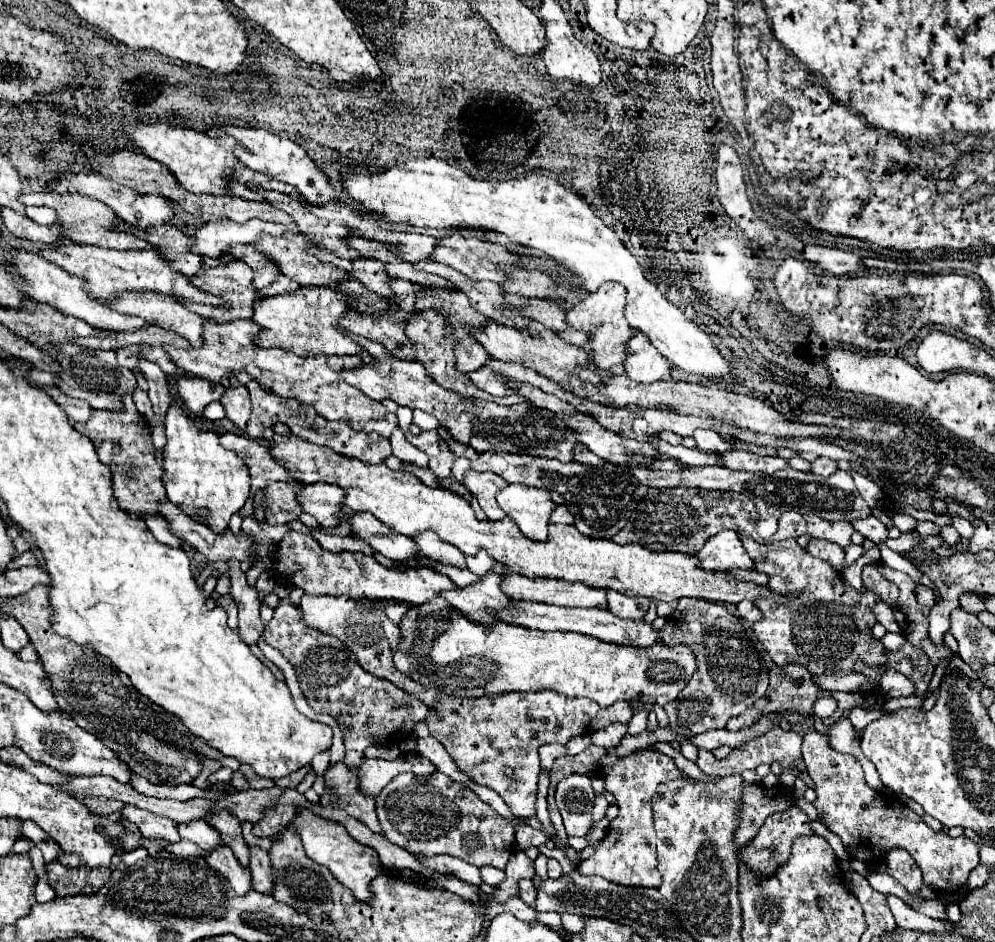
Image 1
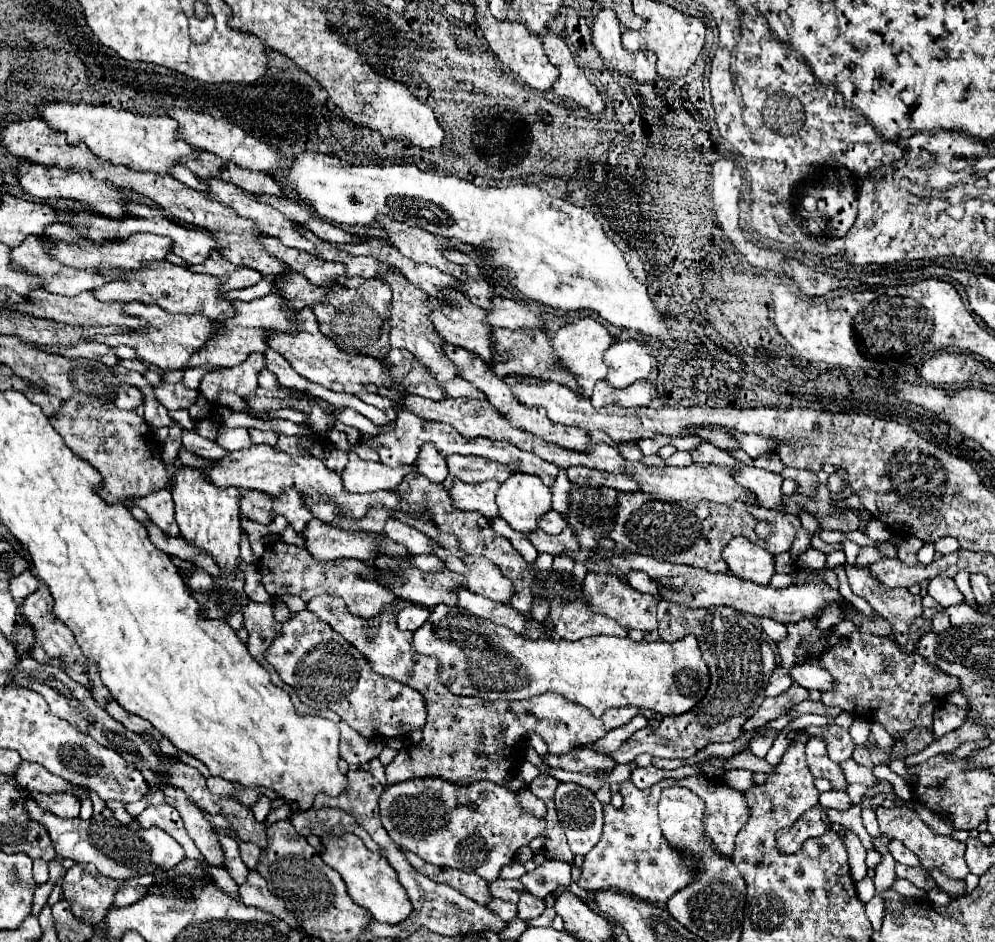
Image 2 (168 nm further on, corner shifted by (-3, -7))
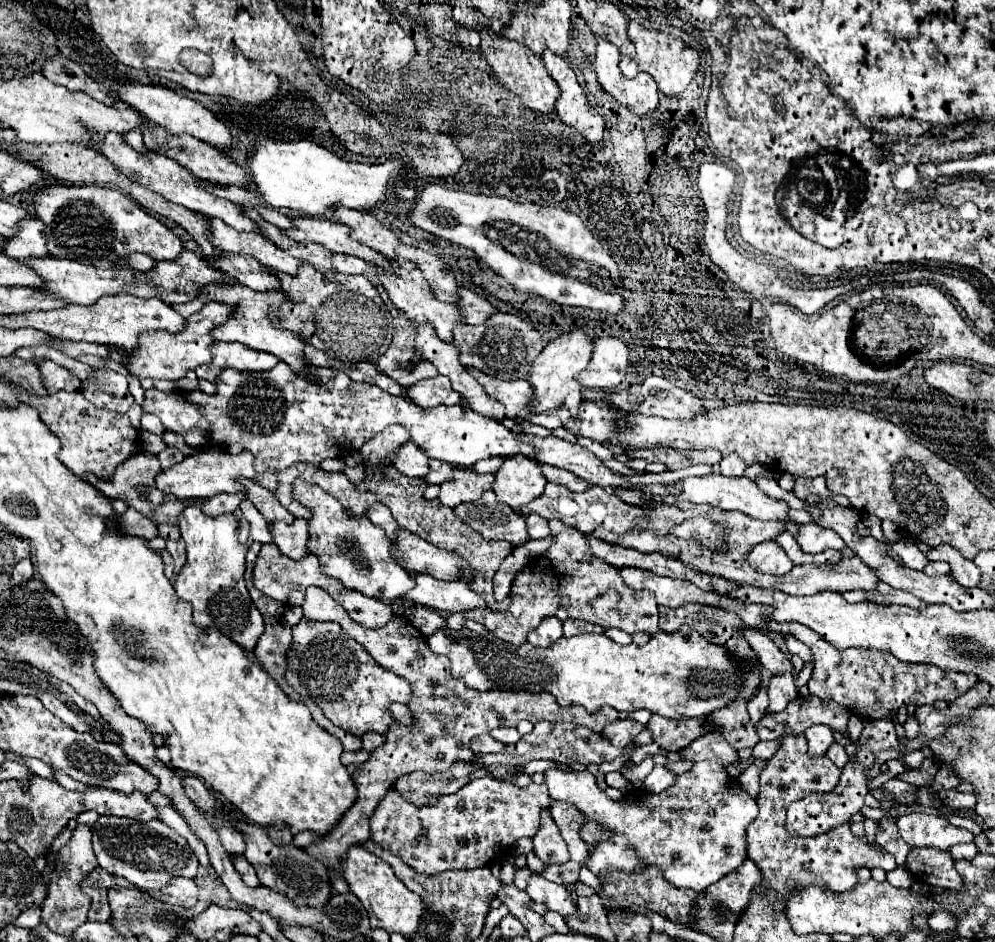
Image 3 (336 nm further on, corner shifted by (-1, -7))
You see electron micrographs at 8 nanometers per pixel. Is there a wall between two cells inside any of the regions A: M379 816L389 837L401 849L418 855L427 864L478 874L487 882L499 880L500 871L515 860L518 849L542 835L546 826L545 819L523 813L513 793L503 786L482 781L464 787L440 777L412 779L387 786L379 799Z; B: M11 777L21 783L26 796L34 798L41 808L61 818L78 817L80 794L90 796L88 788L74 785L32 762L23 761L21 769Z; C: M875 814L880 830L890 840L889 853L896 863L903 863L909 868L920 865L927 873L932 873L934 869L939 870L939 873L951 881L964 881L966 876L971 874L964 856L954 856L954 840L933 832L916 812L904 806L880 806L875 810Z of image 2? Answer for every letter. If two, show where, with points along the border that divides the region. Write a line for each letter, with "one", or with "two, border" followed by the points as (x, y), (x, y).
A: one
B: two, border (25, 792), (27, 790), (42, 793), (67, 792), (77, 799)
C: two, border (890, 841), (892, 839), (901, 841), (918, 858), (919, 864)

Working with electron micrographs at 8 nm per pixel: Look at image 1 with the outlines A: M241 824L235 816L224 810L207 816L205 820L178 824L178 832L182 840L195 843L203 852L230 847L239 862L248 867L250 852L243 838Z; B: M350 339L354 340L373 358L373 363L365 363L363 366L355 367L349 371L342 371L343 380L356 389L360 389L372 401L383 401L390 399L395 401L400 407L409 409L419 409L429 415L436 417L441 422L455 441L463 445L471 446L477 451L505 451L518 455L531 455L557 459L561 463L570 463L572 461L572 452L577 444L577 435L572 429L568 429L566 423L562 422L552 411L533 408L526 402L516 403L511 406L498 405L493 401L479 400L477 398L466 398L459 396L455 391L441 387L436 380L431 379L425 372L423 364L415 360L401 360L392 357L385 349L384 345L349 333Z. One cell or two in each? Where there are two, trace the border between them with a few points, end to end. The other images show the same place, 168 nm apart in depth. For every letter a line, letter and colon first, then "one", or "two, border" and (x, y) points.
A: two, border (204, 820), (218, 832), (225, 845)
B: one

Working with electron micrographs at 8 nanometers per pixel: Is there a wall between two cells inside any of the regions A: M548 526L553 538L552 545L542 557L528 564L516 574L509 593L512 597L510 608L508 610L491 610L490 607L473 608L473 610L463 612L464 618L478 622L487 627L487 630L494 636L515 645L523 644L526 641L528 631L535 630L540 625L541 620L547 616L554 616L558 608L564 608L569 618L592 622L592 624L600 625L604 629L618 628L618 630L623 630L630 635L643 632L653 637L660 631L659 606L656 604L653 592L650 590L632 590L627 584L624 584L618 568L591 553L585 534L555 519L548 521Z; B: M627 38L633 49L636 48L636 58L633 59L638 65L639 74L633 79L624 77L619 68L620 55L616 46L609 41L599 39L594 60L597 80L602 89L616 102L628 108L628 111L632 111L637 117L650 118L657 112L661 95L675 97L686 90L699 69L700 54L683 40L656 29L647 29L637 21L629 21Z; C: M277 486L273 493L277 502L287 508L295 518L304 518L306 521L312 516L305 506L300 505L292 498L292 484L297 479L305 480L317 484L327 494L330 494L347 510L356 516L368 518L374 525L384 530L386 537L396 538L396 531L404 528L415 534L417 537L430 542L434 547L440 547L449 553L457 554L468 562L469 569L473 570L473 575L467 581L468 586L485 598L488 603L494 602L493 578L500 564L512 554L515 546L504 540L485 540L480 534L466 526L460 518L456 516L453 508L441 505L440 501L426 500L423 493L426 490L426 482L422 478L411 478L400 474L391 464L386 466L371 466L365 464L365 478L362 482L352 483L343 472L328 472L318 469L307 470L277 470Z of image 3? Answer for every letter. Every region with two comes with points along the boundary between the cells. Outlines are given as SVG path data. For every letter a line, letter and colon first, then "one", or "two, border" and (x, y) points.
A: one
B: two, border (639, 73), (646, 73), (655, 82), (661, 94)
C: two, border (365, 516), (367, 508), (372, 503), (376, 501), (381, 502), (389, 509), (399, 527)

